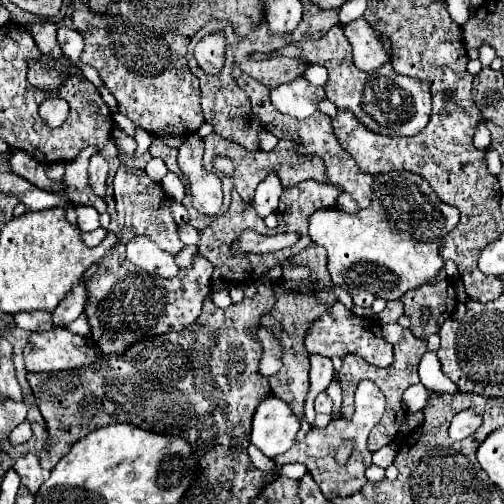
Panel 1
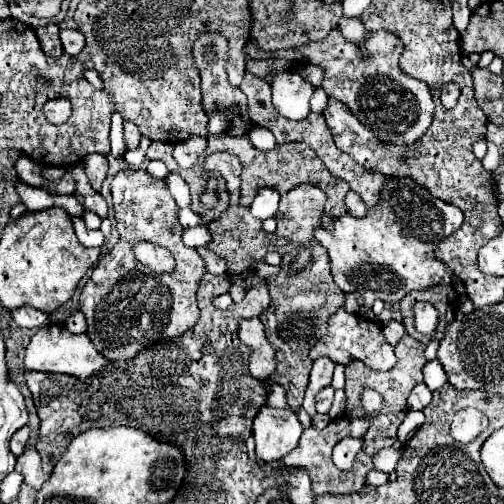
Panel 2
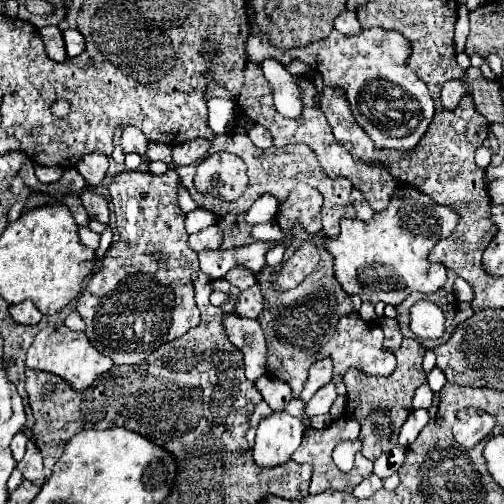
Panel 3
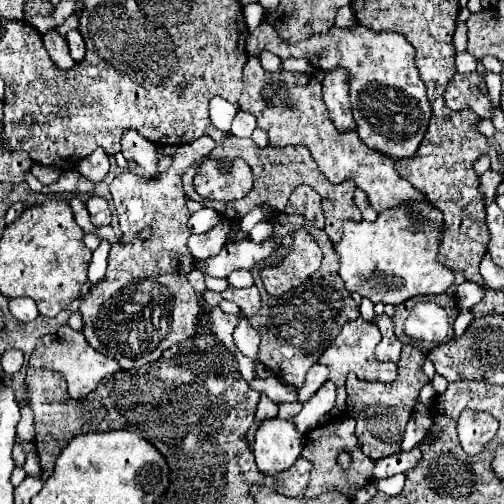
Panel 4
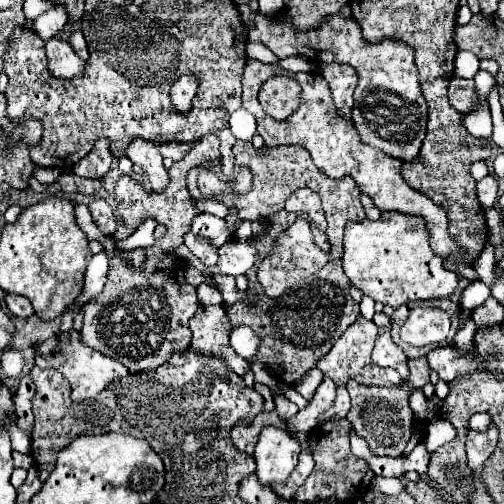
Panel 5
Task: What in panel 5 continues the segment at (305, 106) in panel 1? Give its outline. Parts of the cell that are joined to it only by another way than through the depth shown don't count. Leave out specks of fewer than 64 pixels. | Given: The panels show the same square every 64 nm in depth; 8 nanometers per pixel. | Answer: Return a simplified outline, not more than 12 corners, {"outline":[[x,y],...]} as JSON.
{"outline":[[246,44],[246,54],[260,62],[278,60],[264,44]]}

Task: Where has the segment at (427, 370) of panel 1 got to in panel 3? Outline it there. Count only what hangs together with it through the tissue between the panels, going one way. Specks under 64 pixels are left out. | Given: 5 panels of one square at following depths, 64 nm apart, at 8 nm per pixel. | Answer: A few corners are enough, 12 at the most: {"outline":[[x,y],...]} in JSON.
{"outline":[[434,368],[428,374],[428,384],[434,392],[446,384],[442,370]]}

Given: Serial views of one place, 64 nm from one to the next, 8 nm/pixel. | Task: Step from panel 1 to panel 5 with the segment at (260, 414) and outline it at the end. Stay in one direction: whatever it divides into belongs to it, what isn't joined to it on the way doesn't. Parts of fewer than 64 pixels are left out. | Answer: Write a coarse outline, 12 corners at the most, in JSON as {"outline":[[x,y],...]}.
{"outline":[[274,426],[254,448],[262,486],[288,480],[298,464],[294,434]]}

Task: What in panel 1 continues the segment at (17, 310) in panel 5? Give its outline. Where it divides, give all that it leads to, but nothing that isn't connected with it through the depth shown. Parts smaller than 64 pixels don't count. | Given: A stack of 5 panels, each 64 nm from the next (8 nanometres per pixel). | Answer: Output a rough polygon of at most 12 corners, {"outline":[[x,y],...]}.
{"outline":[[16,312],[14,320],[28,332],[52,330],[48,312]]}

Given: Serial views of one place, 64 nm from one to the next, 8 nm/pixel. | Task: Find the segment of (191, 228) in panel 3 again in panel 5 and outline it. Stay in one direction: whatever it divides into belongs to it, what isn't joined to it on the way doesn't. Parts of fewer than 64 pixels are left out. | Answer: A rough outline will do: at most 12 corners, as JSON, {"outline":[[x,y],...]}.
{"outline":[[204,214],[192,232],[220,248],[232,240],[226,220]]}

